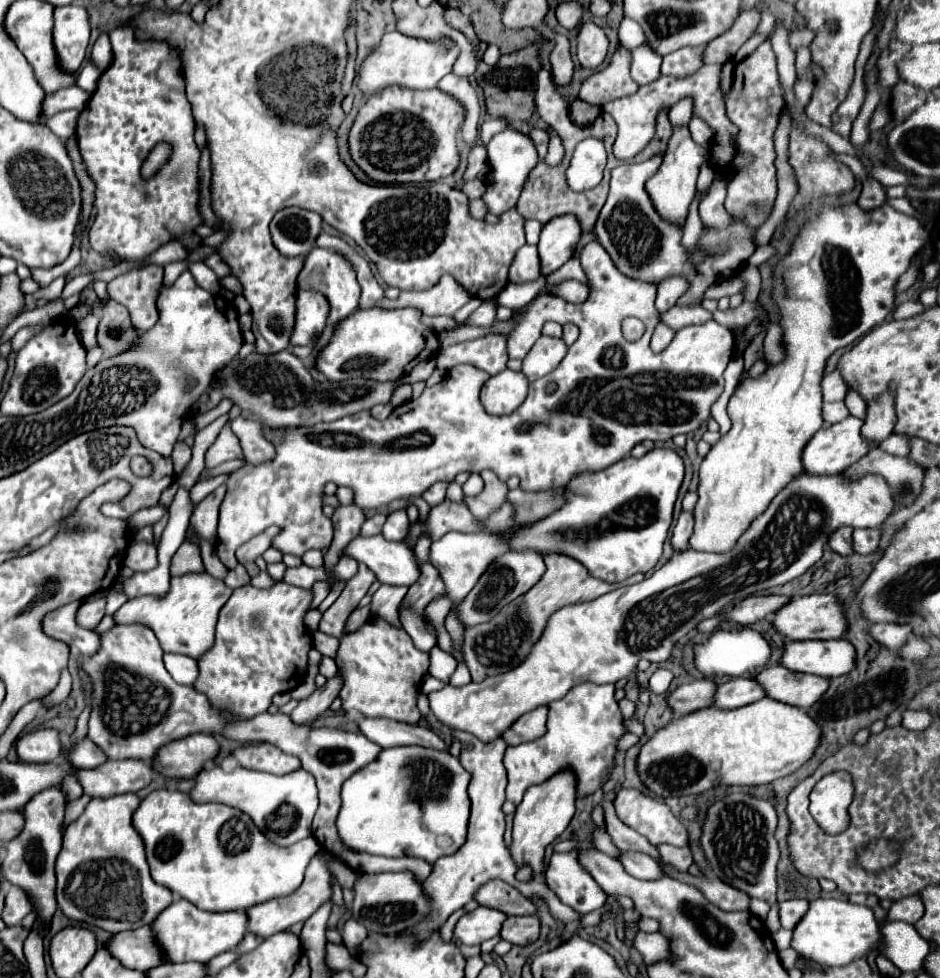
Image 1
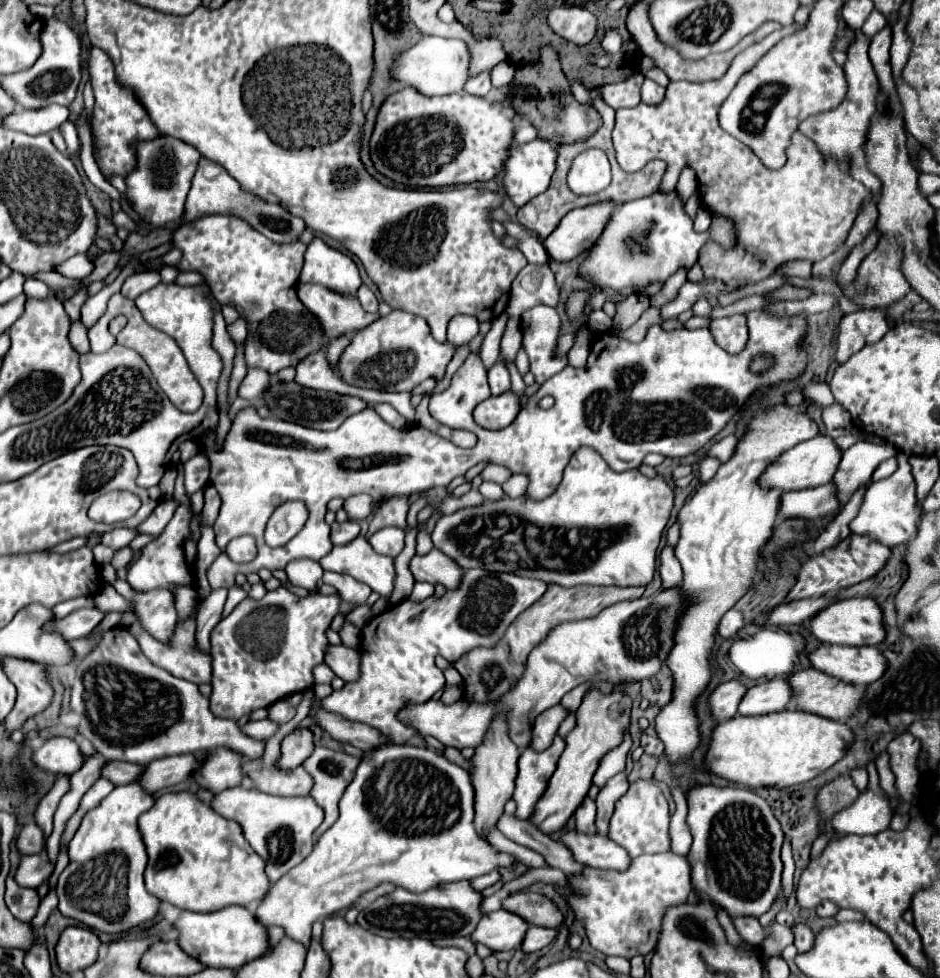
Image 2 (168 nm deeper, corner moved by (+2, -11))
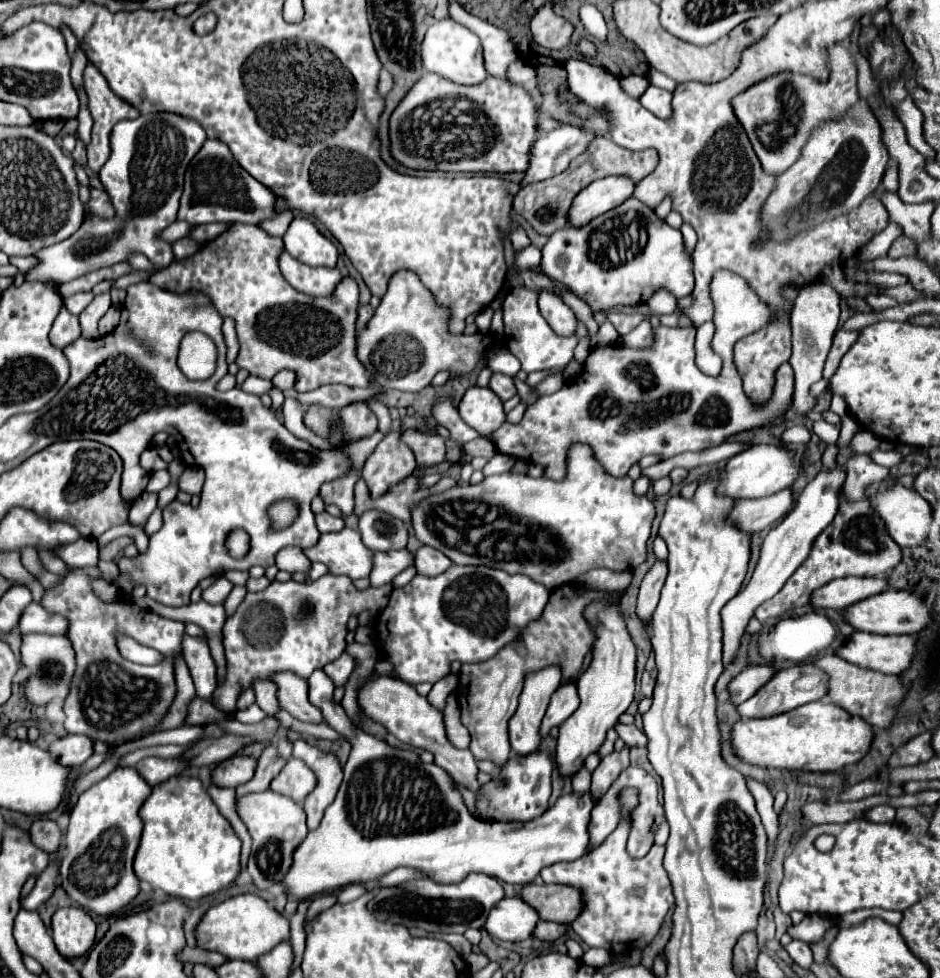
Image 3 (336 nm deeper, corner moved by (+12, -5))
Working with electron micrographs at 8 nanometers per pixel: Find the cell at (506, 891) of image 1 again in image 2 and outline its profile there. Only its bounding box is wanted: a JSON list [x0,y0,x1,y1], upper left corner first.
[503,892,563,928]

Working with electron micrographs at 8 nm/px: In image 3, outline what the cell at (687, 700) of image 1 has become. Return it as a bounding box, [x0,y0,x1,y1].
[729,664,777,704]

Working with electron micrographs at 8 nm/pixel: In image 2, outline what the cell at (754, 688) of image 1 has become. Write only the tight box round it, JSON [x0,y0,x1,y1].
[739,678,791,716]

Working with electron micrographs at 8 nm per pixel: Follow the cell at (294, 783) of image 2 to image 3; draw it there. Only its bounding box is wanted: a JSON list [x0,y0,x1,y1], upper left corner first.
[271,758,317,802]

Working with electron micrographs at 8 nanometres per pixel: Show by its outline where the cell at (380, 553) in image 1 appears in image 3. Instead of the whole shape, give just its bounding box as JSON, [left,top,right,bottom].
[303,528,371,580]

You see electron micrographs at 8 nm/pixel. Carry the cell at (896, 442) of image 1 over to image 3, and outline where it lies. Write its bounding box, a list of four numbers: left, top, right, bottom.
[871,450,905,468]

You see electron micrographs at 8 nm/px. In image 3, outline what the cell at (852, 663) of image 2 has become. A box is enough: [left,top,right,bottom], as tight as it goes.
[837,632,917,674]

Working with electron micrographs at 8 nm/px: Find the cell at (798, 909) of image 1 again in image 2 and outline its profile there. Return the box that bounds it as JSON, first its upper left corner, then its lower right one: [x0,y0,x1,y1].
[791,922,815,952]

